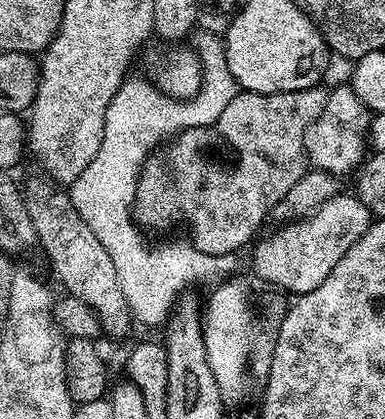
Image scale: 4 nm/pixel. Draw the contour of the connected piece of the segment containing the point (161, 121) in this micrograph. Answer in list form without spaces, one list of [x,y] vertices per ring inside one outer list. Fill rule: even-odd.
[[[208,34],[201,40],[198,55],[203,66],[204,82],[201,84],[201,90],[192,98],[184,101],[170,98],[152,80],[142,82],[133,77],[121,84],[114,100],[110,100],[110,108],[106,110],[106,128],[102,136],[102,144],[98,148],[94,160],[90,160],[90,164],[86,164],[82,176],[78,176],[78,180],[74,180],[70,184],[70,197],[74,208],[78,208],[78,216],[82,216],[82,220],[86,220],[86,224],[90,224],[90,232],[94,232],[94,236],[98,236],[102,248],[106,248],[106,252],[110,252],[110,260],[114,260],[114,272],[118,272],[118,284],[122,288],[124,299],[132,309],[133,319],[139,325],[140,322],[144,326],[160,326],[163,322],[165,325],[177,309],[178,303],[181,301],[181,299],[179,300],[180,293],[183,290],[188,290],[191,286],[204,286],[207,282],[219,284],[237,273],[236,260],[238,258],[236,254],[207,254],[188,240],[151,246],[144,239],[145,231],[141,229],[134,217],[136,188],[140,183],[140,171],[144,169],[144,164],[153,151],[165,140],[171,139],[182,130],[199,126],[213,126],[222,116],[226,104],[230,104],[230,100],[234,100],[234,96],[238,92],[236,80],[226,62],[223,41],[217,35],[215,38],[214,35]],[[172,254],[176,254],[176,270],[172,270]]]

